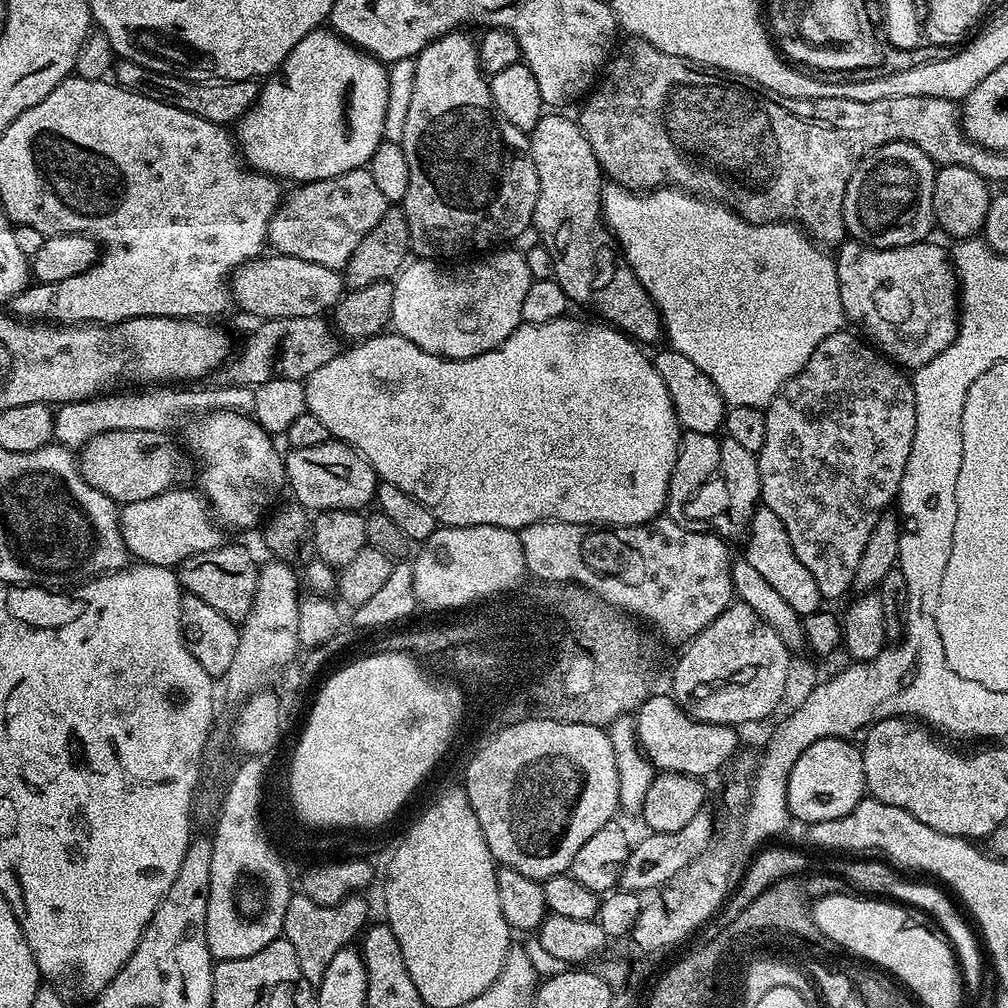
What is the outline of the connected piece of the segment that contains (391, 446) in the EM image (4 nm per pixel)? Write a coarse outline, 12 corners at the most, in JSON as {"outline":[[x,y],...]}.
{"outline":[[565,314],[465,360],[395,334],[306,410],[441,525],[625,528],[682,429]]}

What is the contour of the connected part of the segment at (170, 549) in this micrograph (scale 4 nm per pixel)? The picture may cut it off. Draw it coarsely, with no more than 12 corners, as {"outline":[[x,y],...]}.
{"outline":[[173,486],[119,509],[137,561],[175,569],[222,528],[199,491]]}

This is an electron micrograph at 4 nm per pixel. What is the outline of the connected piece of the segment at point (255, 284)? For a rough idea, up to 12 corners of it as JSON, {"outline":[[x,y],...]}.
{"outline":[[279,254],[247,260],[230,296],[264,320],[324,316],[337,269]]}

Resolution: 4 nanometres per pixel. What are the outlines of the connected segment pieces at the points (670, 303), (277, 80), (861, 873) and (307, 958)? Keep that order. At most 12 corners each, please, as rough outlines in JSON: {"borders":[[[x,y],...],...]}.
{"borders":[[[665,186],[602,215],[667,343],[767,409],[845,327],[836,261]],[[321,26],[235,125],[239,155],[302,184],[364,168],[388,68]],[[878,858],[840,870],[853,891],[928,912],[951,944],[965,989],[982,981],[982,948],[939,885],[908,882]],[[363,895],[288,903],[282,936],[319,985],[324,965],[369,923]]]}

